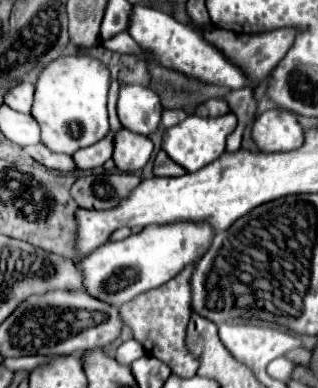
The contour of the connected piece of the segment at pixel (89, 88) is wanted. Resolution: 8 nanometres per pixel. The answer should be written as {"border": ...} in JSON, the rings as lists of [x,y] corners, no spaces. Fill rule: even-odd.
{"border":[[[63,56],[43,68],[35,84],[33,118],[41,126],[43,144],[53,152],[73,154],[109,134],[109,70],[89,56]]]}

